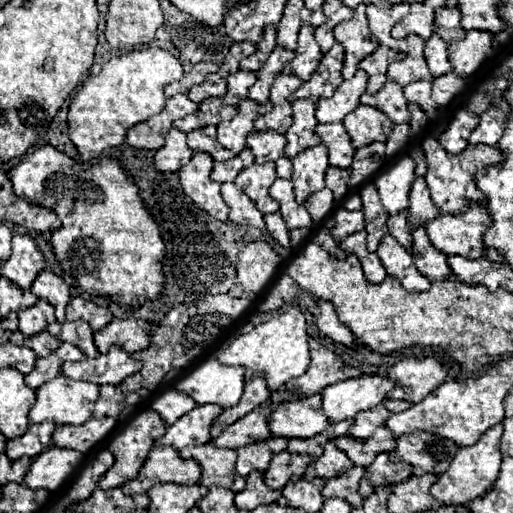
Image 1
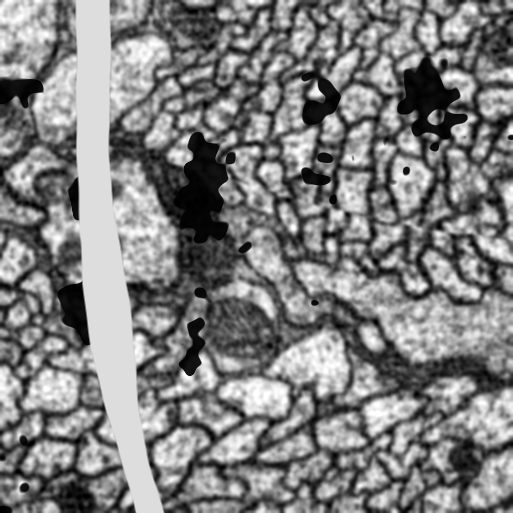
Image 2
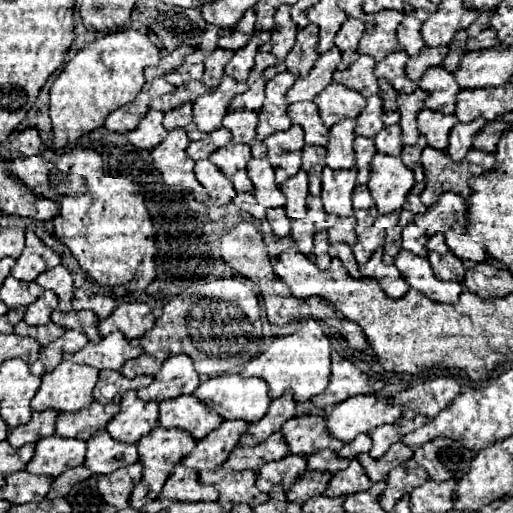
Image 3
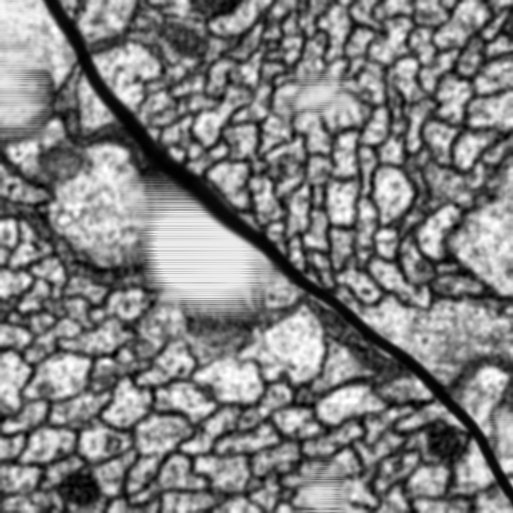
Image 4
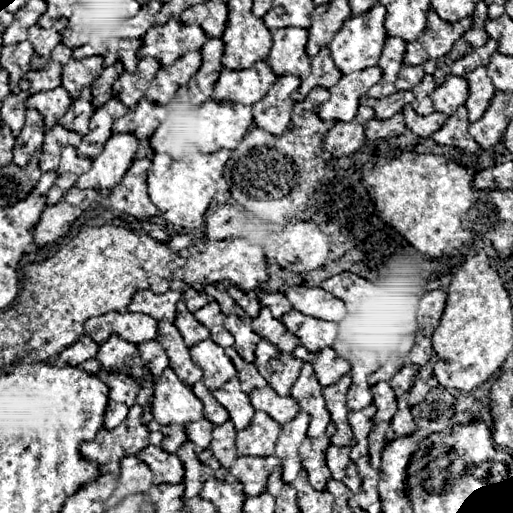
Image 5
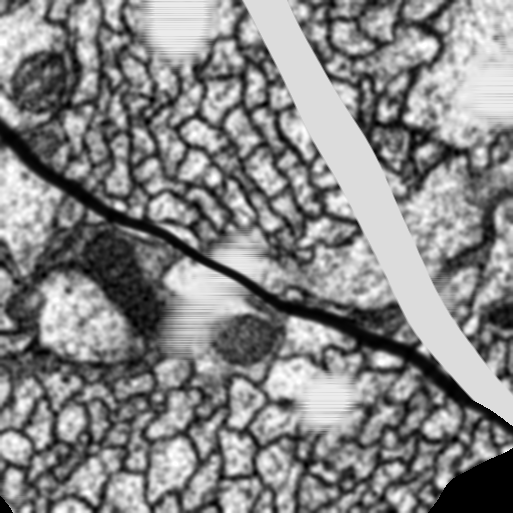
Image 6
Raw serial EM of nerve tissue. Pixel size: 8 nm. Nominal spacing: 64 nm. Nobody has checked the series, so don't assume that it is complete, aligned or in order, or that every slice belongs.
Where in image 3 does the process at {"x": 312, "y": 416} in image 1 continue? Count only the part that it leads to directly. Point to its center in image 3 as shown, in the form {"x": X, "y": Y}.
{"x": 310, "y": 435}

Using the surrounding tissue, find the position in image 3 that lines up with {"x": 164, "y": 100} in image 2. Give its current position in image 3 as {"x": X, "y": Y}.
{"x": 152, "y": 101}

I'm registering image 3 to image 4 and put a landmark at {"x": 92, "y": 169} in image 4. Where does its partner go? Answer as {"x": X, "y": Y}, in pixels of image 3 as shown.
{"x": 94, "y": 184}

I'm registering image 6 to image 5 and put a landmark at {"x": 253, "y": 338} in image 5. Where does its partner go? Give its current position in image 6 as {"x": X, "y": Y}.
{"x": 228, "y": 201}

